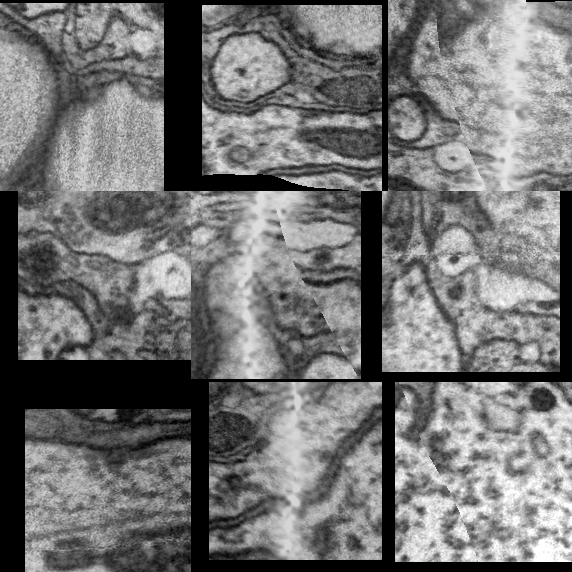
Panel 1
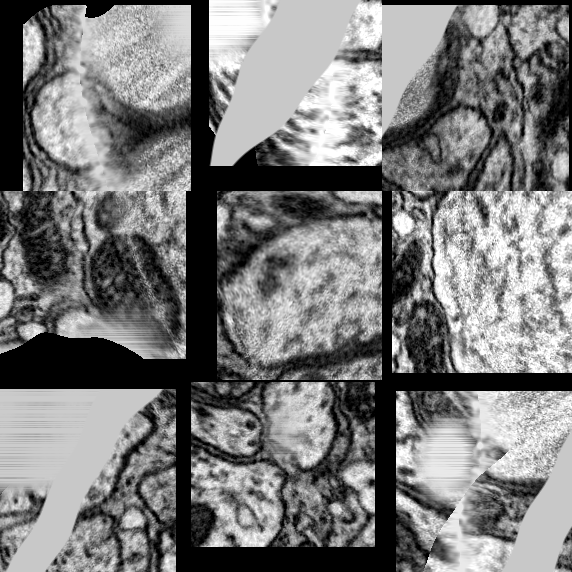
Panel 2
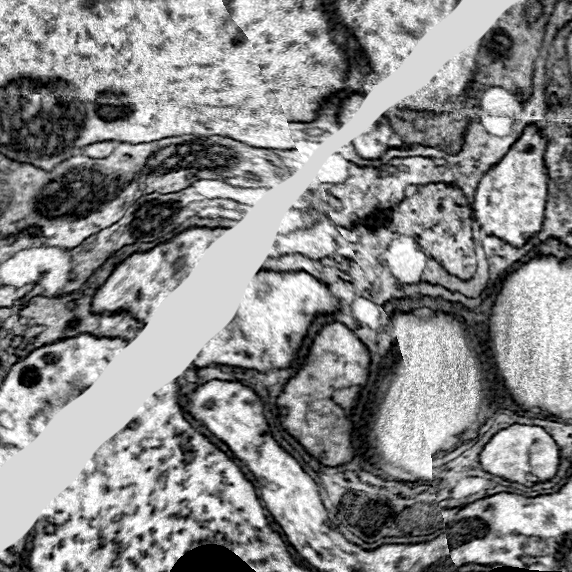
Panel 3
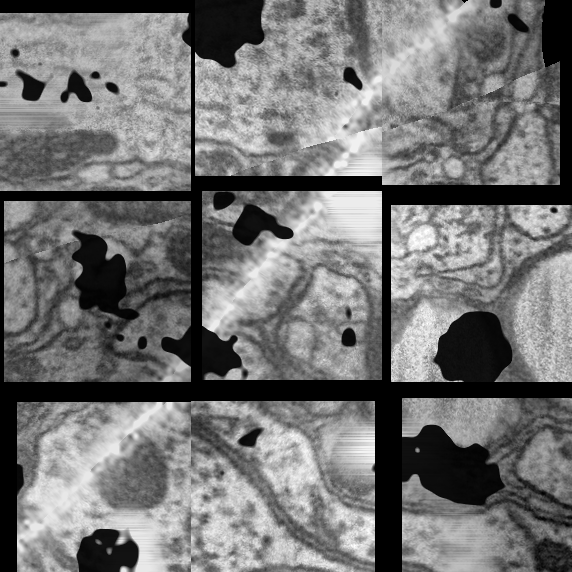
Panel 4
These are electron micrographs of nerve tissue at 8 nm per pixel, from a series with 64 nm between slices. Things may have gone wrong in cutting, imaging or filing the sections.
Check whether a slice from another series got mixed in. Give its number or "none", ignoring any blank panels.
none

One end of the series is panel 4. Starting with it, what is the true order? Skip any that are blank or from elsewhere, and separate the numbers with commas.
4, 2, 3, 1

